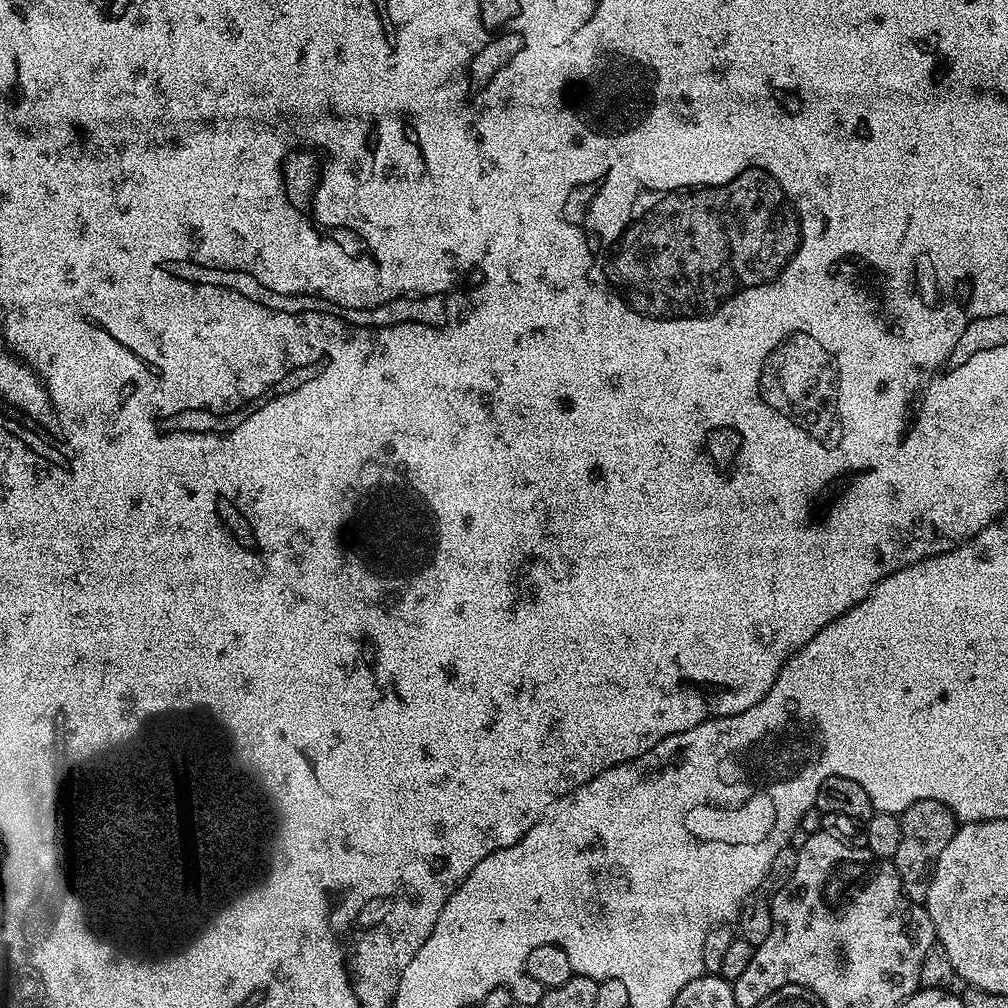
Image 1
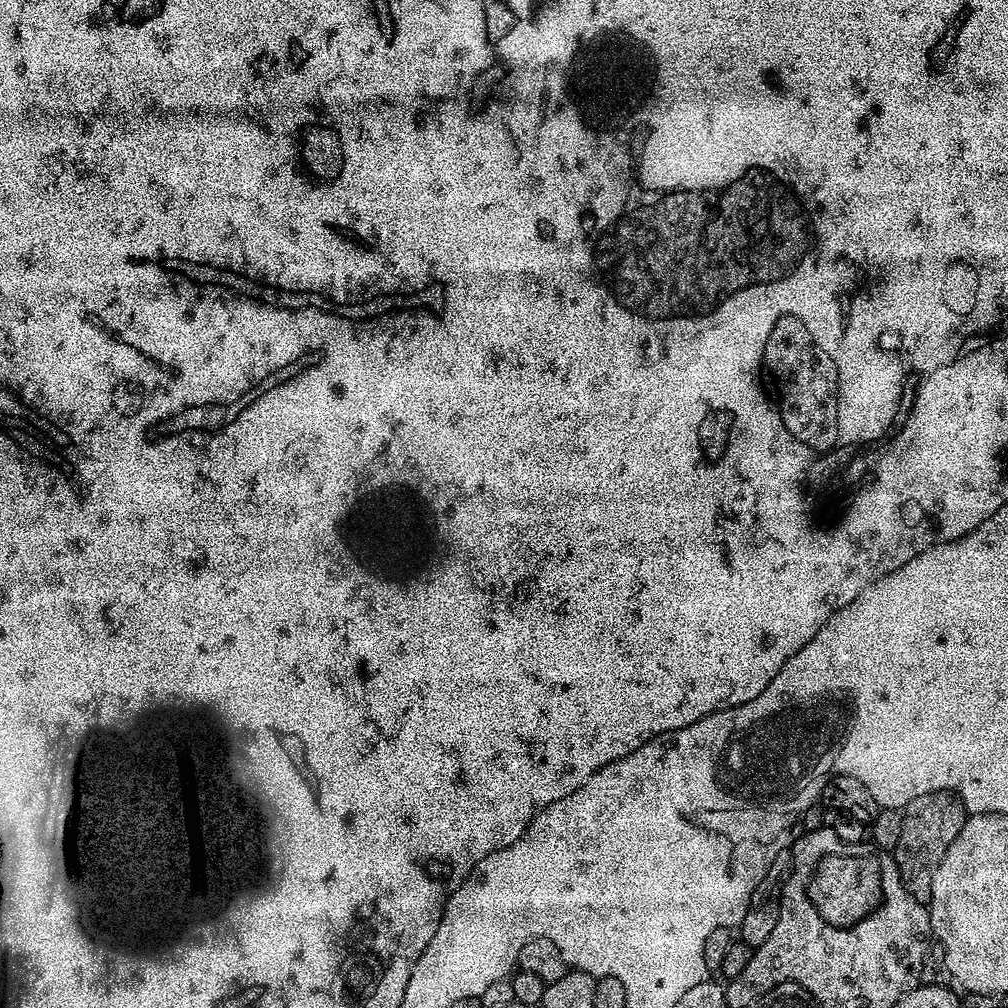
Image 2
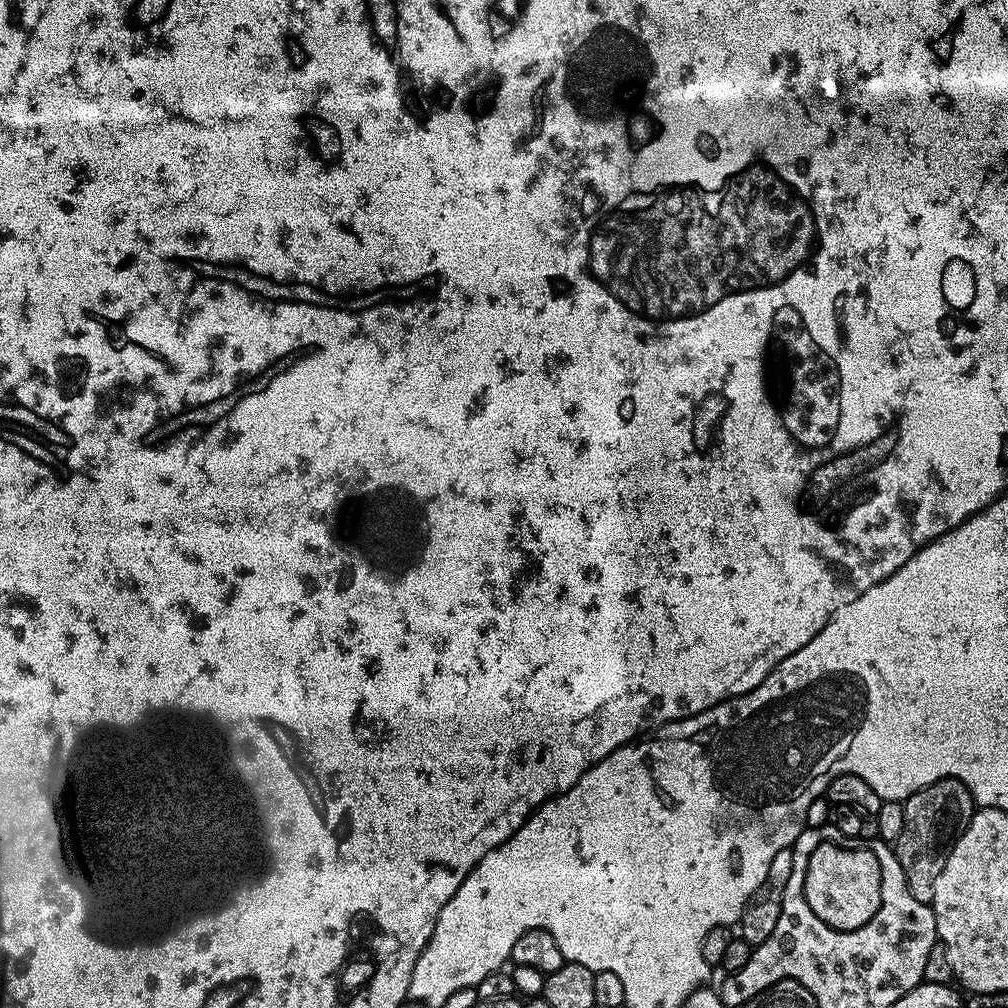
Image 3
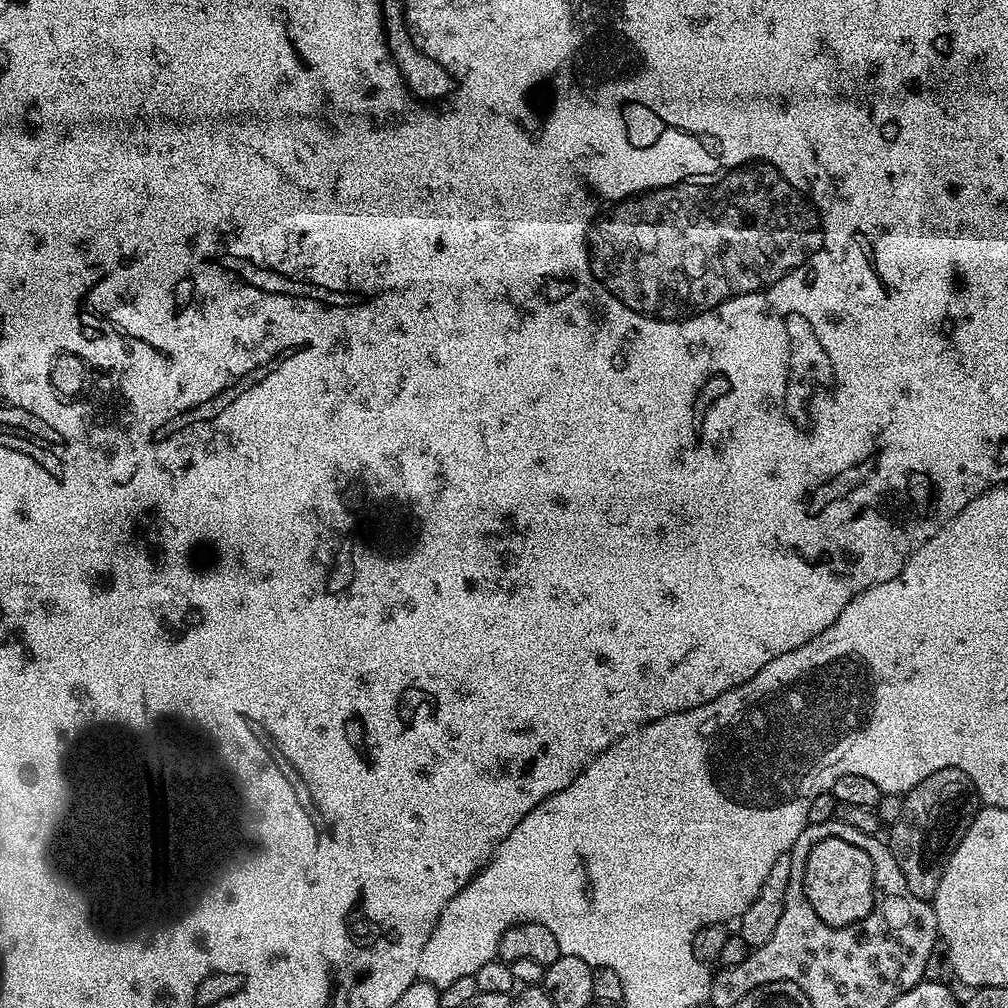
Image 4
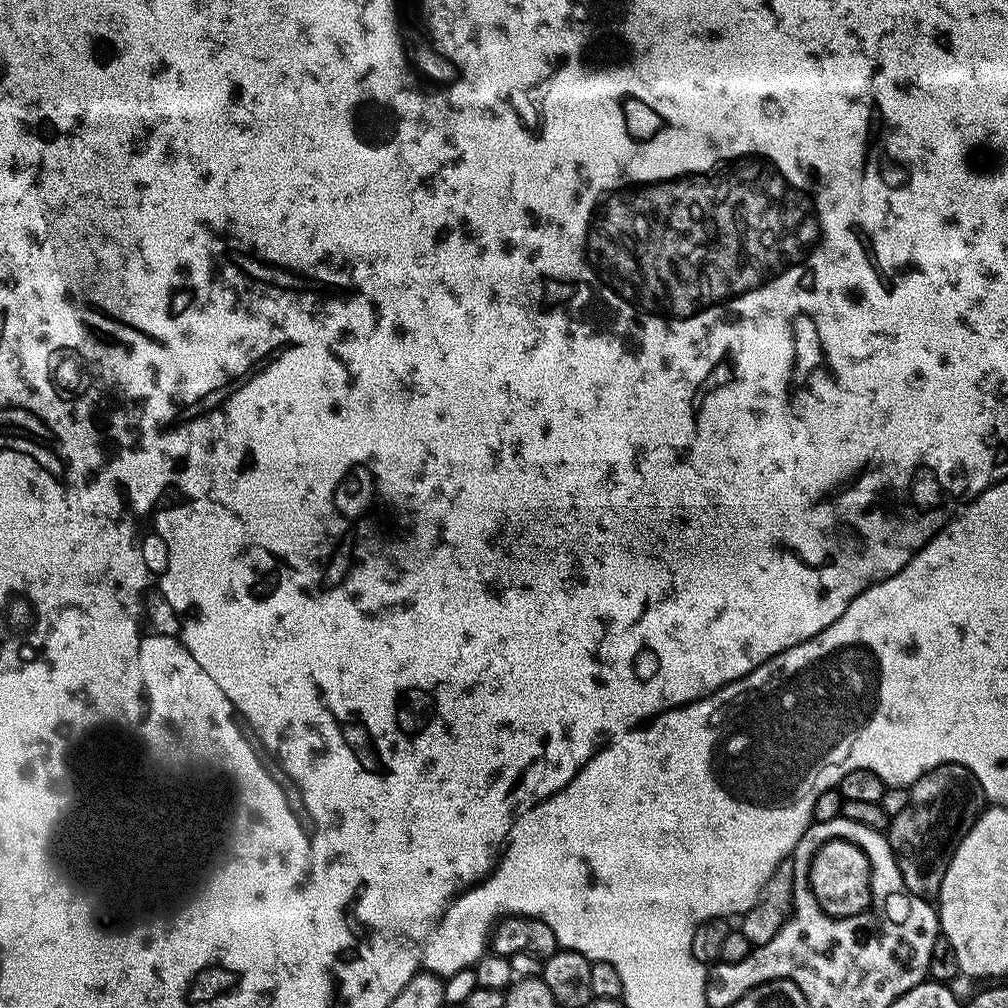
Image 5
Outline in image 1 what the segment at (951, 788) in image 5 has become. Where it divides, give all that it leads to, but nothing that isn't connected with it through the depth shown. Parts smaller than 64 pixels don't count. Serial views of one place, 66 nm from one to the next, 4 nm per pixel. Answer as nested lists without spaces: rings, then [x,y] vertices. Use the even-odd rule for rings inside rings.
[[[923,800],[914,802],[914,806],[910,806],[902,813],[900,825],[902,838],[898,845],[898,854],[892,856],[891,862],[896,868],[904,893],[917,905],[923,905],[928,899],[932,871],[936,868],[942,850],[946,850],[946,842],[954,838],[958,821],[956,815],[942,802]]]

